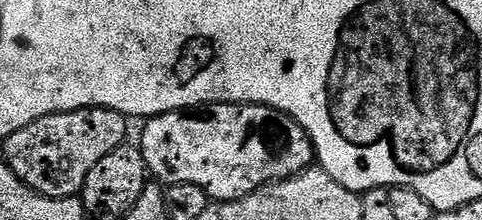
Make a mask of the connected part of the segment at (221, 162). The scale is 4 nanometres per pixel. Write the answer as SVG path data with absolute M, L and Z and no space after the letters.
M209 104L198 110L184 110L182 112L166 112L160 116L150 117L143 128L143 137L137 140L137 146L143 152L143 157L147 163L147 171L160 185L180 184L190 182L193 186L201 186L205 190L208 201L226 202L229 200L239 200L251 192L256 192L258 188L264 188L266 184L275 184L279 180L288 180L294 176L300 176L316 163L315 148L311 144L309 134L296 120L289 118L284 112L278 112L272 108L267 108L263 104Z

